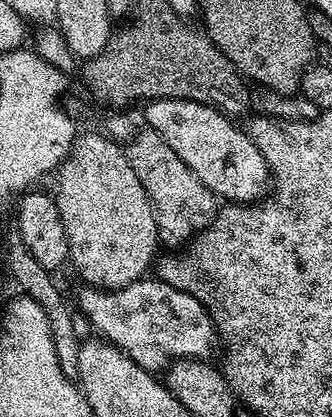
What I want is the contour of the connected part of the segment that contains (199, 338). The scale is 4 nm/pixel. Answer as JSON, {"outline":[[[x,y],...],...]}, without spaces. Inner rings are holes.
{"outline":[[[142,277],[131,285],[120,287],[117,291],[102,291],[99,287],[82,286],[77,295],[76,310],[89,319],[92,330],[105,342],[117,347],[135,365],[145,371],[161,373],[169,364],[178,361],[197,359],[200,361],[212,360],[213,350],[218,350],[219,336],[213,325],[213,316],[206,304],[194,292],[181,291],[169,283],[164,283],[160,277]]]}

